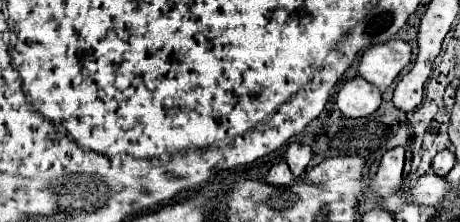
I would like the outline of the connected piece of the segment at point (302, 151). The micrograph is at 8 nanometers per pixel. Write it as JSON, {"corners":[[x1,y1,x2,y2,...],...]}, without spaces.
{"corners":[[292,143,288,147,288,151,284,153,284,159,288,163,288,167,292,169,292,173,298,177,306,171,310,159,312,159,312,149,308,145,300,145,300,143]]}

